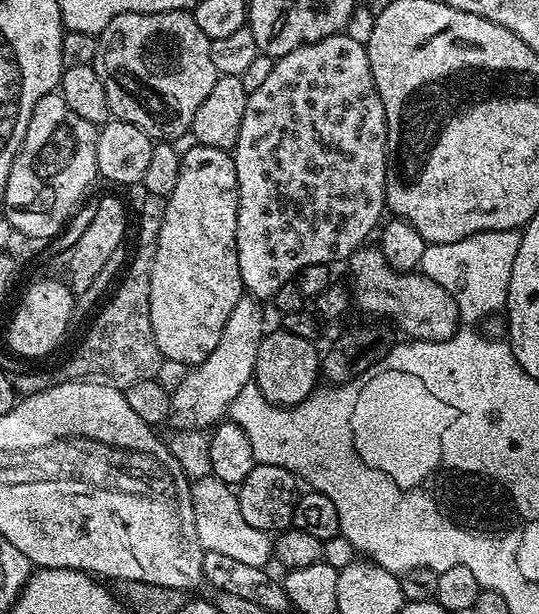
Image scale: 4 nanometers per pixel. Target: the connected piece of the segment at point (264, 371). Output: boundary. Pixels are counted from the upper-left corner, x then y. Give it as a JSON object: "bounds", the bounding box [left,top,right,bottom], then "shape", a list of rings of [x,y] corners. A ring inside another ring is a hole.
{"bounds":[253,330,320,408],"shape":[[[270,330],[263,335],[260,350],[256,350],[253,383],[268,402],[277,408],[295,408],[314,393],[320,384],[320,352],[314,347],[315,341],[283,330]]]}

